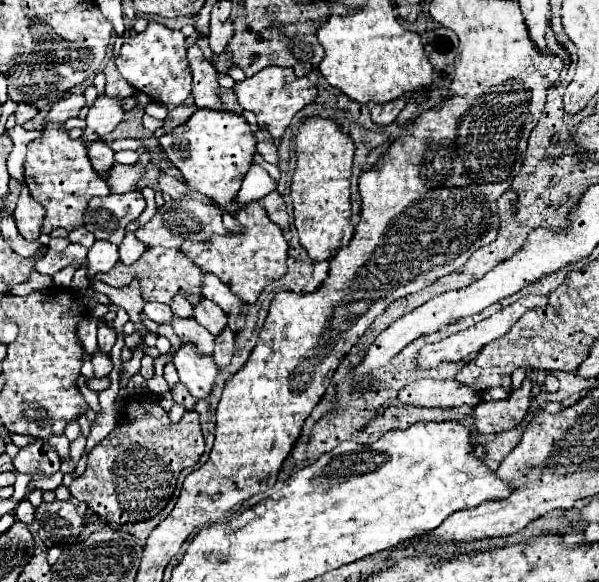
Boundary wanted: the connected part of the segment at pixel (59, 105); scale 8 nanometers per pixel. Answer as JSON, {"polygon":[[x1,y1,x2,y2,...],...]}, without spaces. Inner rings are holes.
{"polygon":[[69,93,69,95,61,97,51,107,51,111,47,113,47,123,63,123,69,117,77,117,79,115,79,109,83,107,83,103,85,103,83,94,73,95,73,93]]}

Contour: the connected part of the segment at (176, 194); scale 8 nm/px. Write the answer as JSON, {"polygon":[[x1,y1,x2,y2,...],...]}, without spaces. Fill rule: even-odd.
{"polygon":[[159,171,159,177,157,177,157,187,159,187,159,191,169,193,173,199,181,199,181,197,187,193,185,185,183,185,179,179,175,179,175,177,167,175,165,171]]}

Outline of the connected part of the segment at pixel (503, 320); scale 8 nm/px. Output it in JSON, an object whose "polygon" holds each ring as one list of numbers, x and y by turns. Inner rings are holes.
{"polygon":[[525,295,525,297,521,297,519,301,515,301,515,303,507,305,507,307,503,307,501,311,493,313,491,317,479,321,477,325,473,325,473,327,469,327,469,329,465,329,465,331,459,331,459,333,455,333,455,335,451,335,451,337,447,337,447,339,443,339,443,341,439,341,439,343,427,343,427,345,423,345,423,347,419,349,419,353,417,353,417,357,415,357,415,363,417,363,419,369,433,369,433,367,437,367,439,363,453,363,453,361,461,361,463,357,475,355,483,345,491,343,493,339,503,337,503,335,511,329,511,325,513,325,525,311,529,311,529,309,533,309,533,307,537,307,537,305,545,305,545,303,547,303,547,297,545,297,545,295]]}

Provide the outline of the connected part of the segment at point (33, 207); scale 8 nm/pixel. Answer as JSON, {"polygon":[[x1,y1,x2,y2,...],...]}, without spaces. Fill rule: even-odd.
{"polygon":[[21,185,21,193,17,199,17,207,13,211,13,219,17,223,19,233,27,239,27,241,35,241,39,237,39,229,41,229,41,221,43,221,45,209,31,197,27,185]]}

